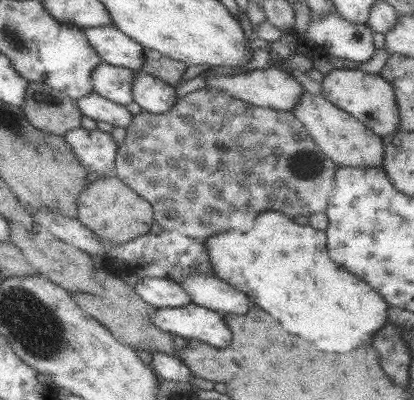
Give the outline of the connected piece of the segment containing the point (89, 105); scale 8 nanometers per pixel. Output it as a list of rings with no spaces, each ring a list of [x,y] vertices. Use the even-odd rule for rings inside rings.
[[[91,91],[79,99],[74,99],[78,110],[95,122],[101,121],[124,130],[131,125],[133,116],[124,105],[105,99]]]

